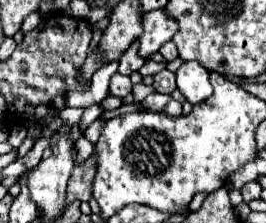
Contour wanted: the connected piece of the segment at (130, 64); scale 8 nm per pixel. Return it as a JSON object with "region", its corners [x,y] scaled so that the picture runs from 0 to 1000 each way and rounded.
{"region":[[[500,184],[485,202],[485,220],[447,265],[447,327],[455,336],[492,336],[500,318],[523,318],[538,291],[545,291],[545,265],[523,256],[523,184]]]}

